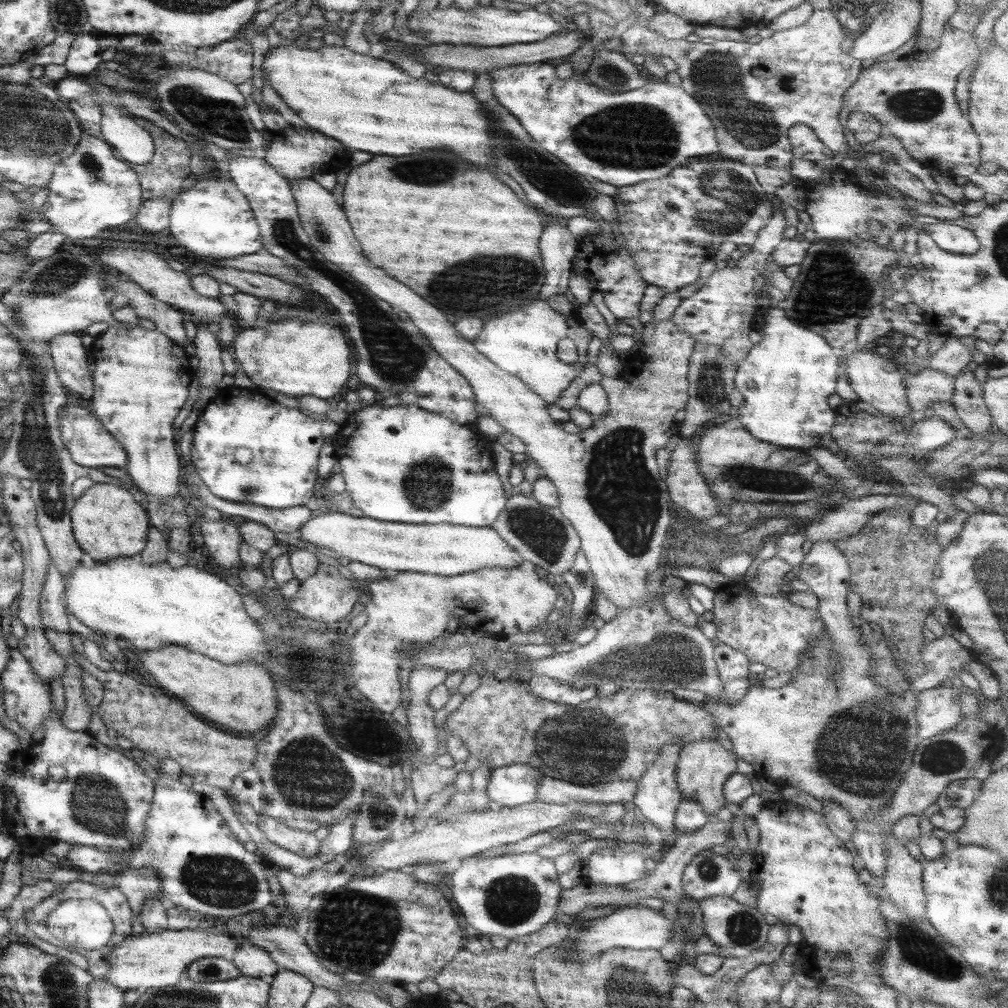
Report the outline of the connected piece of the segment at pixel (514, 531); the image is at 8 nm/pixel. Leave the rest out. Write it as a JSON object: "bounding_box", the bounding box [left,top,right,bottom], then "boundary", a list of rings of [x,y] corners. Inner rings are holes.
{"bounding_box":[490,490,580,577],"boundary":[[[515,490],[505,500],[505,506],[501,508],[490,528],[509,548],[517,552],[521,560],[543,568],[549,577],[554,574],[561,575],[567,572],[571,565],[575,565],[580,541],[557,506],[555,508],[541,506],[533,498],[525,497]]]}

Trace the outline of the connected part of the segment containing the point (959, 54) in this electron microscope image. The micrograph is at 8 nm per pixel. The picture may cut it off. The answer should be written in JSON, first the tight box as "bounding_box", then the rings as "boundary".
{"bounding_box":[842,27,980,176],"boundary":[[[950,27],[943,29],[939,35],[939,46],[935,50],[913,52],[904,58],[891,62],[873,63],[860,70],[857,80],[843,93],[842,104],[848,112],[870,114],[885,128],[891,136],[895,136],[911,158],[918,160],[923,168],[935,169],[950,176],[969,176],[976,172],[979,161],[980,146],[968,118],[959,114],[953,96],[954,80],[965,67],[973,65],[980,55],[971,33]]]}

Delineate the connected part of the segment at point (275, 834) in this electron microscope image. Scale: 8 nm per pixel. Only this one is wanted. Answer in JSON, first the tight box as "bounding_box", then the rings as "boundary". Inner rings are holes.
{"bounding_box":[256,815,319,859],"boundary":[[[259,815],[256,825],[271,844],[303,858],[311,859],[317,856],[319,841],[312,832],[289,828],[289,825],[265,815]]]}

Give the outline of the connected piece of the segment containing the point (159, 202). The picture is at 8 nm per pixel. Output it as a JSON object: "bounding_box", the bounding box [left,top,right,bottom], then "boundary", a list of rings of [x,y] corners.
{"bounding_box":[133,198,171,232],"boundary":[[[149,198],[141,203],[133,220],[145,232],[159,232],[167,228],[171,198]]]}

